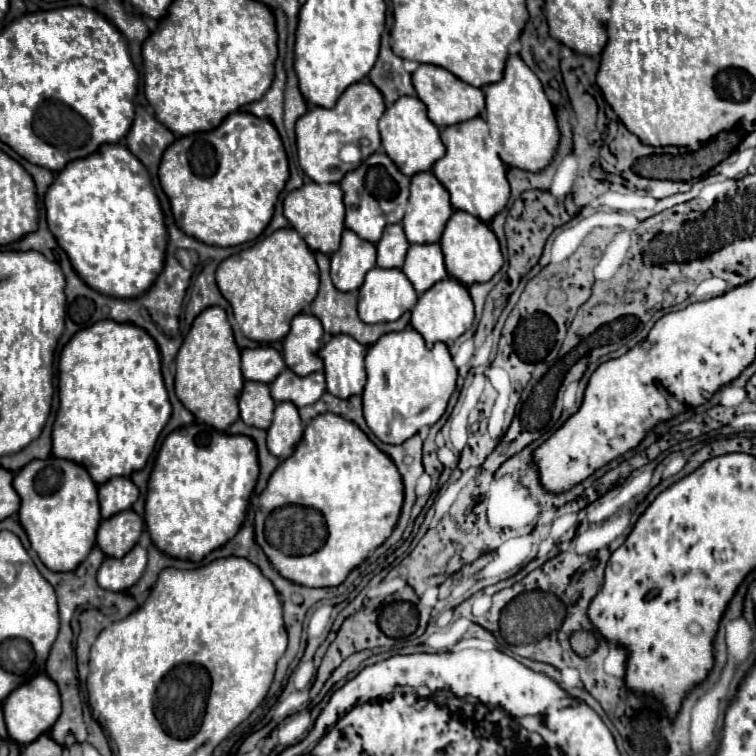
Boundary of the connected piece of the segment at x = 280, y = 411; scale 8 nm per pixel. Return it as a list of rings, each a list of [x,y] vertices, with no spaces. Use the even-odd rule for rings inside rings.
[[[278,403],[274,409],[274,419],[268,433],[268,451],[278,457],[286,459],[294,453],[298,441],[302,439],[302,421],[294,403]]]

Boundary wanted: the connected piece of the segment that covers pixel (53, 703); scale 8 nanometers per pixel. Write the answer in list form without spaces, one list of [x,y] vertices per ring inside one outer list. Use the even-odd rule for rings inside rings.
[[[38,675],[30,679],[26,685],[14,689],[14,693],[6,697],[2,707],[4,707],[4,719],[10,739],[14,739],[18,745],[28,745],[30,741],[36,741],[42,733],[48,733],[54,721],[60,717],[60,693],[54,681],[50,681],[50,677]]]

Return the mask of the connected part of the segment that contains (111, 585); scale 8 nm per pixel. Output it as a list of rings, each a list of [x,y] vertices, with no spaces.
[[[136,545],[126,557],[106,557],[98,569],[98,585],[108,591],[128,591],[146,569],[146,549]]]

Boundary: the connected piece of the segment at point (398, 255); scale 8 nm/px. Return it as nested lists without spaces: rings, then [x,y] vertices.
[[[388,225],[384,229],[382,239],[376,243],[378,249],[378,267],[384,269],[400,269],[404,265],[404,257],[410,243],[404,235],[404,229],[400,225]]]

